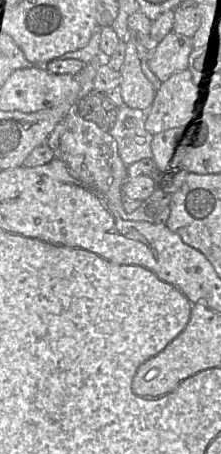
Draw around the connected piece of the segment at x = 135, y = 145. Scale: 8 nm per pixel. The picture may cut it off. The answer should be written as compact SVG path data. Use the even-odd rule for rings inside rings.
M125 104L119 106L118 116L109 134L116 140L120 158L126 166L144 158L153 158L153 136L145 128L150 108L133 109ZM132 119L132 127L125 127L125 120Z

